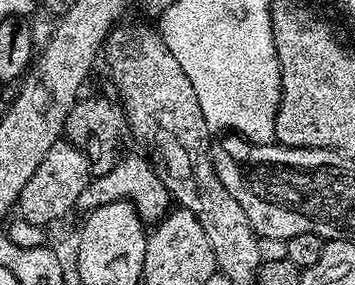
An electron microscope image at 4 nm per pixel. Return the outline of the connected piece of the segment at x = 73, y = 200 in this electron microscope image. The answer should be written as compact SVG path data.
M61 138L50 146L49 152L42 158L38 170L30 177L30 182L22 186L22 194L18 201L18 213L20 220L25 224L45 226L60 220L73 207L79 205L82 190L88 185L90 169L88 160L68 143L67 139Z

